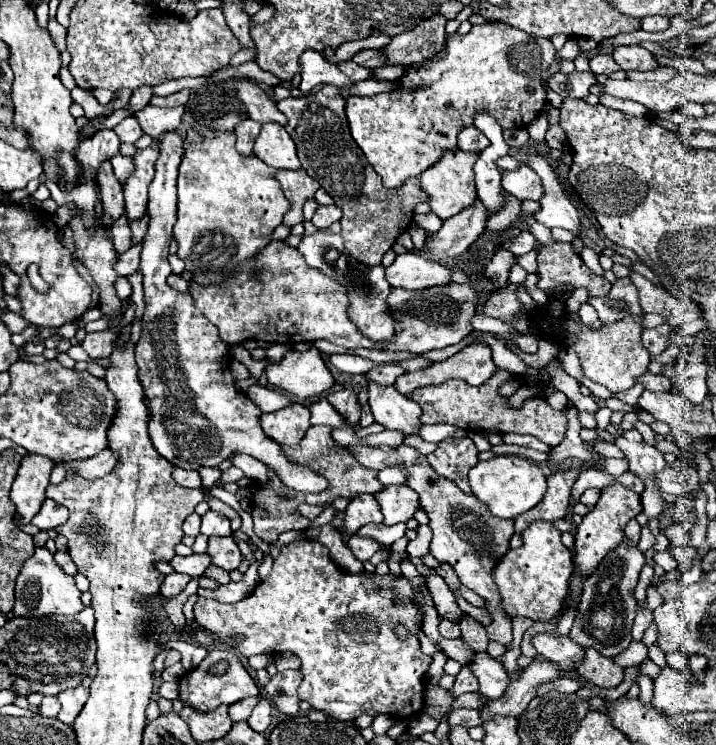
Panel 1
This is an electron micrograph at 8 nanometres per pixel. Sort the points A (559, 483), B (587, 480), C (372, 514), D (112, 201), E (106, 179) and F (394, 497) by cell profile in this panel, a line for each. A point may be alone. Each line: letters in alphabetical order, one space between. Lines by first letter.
A
B
C
D E
F

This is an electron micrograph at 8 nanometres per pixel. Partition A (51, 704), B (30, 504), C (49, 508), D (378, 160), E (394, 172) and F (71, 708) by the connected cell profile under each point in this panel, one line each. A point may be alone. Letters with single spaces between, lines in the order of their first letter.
A
B
C
D E
F

